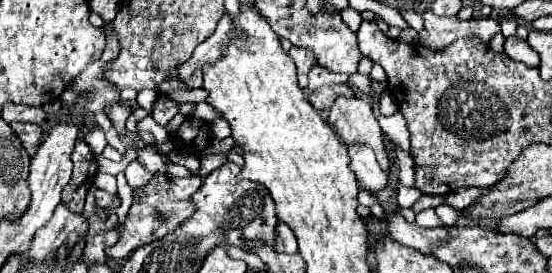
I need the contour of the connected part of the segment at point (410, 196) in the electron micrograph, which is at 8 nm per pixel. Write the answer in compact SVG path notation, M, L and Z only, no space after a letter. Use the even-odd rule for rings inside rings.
M398 181L397 200L401 208L411 208L421 196L422 193L418 189L405 187Z

